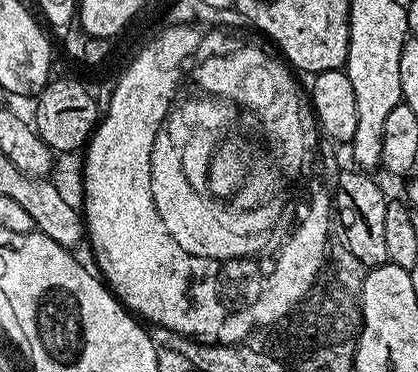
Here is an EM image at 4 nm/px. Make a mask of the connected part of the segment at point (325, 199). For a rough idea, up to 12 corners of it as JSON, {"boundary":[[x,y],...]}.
{"boundary":[[317,191],[287,245],[270,290],[226,323],[218,343],[243,343],[274,326],[320,262],[332,198]]}

